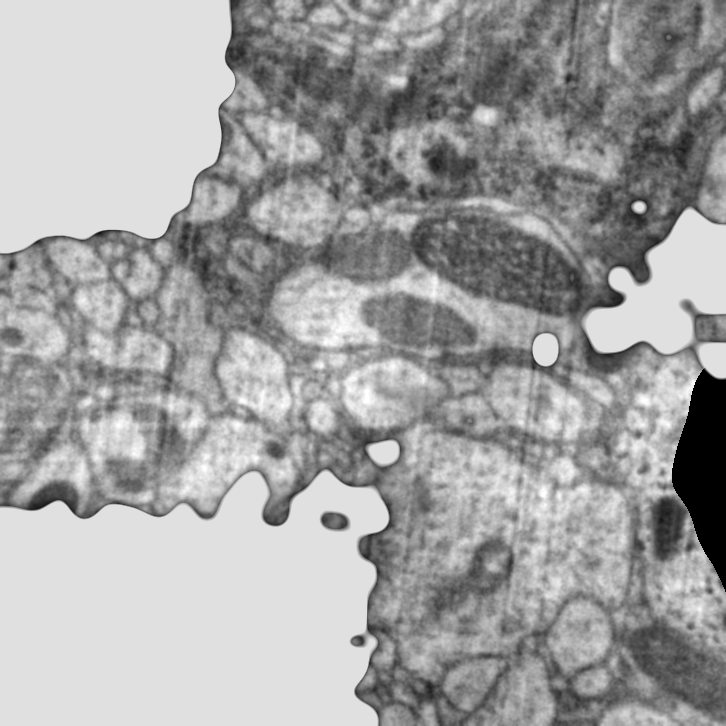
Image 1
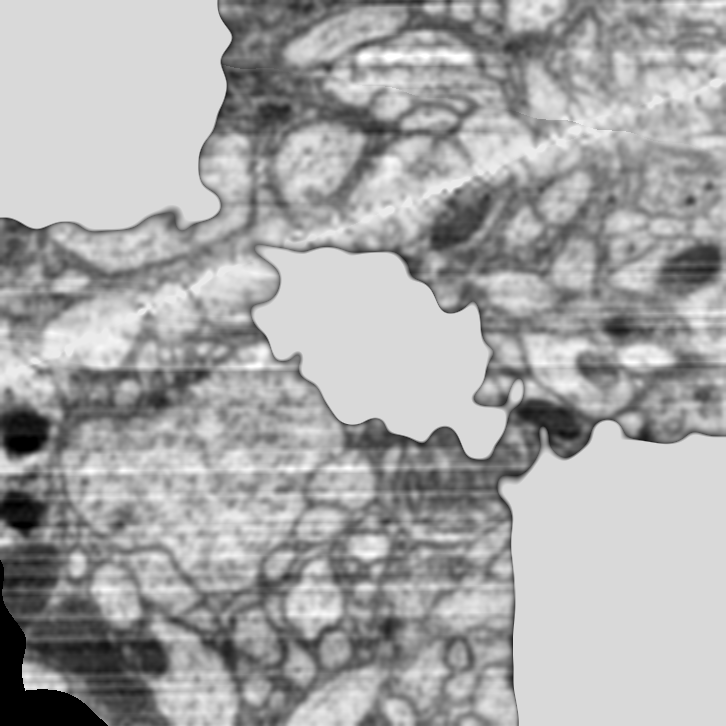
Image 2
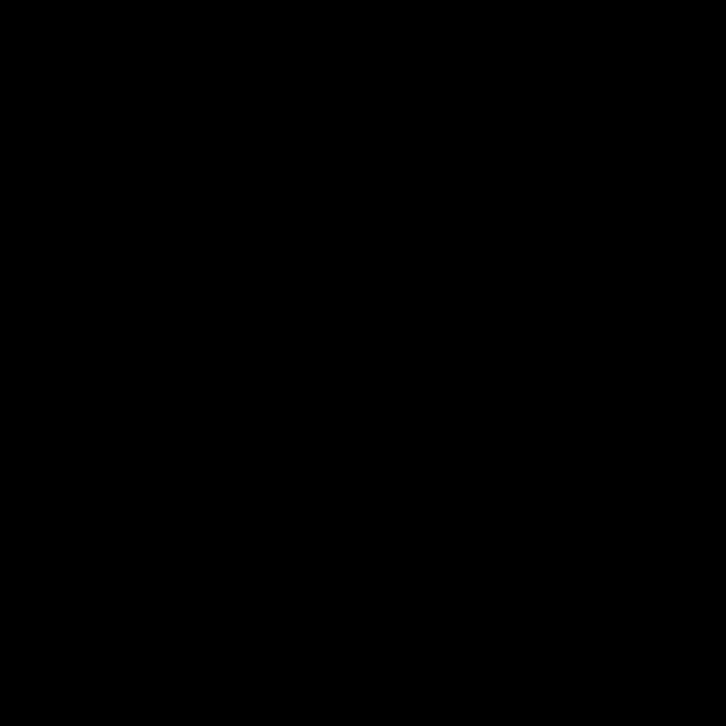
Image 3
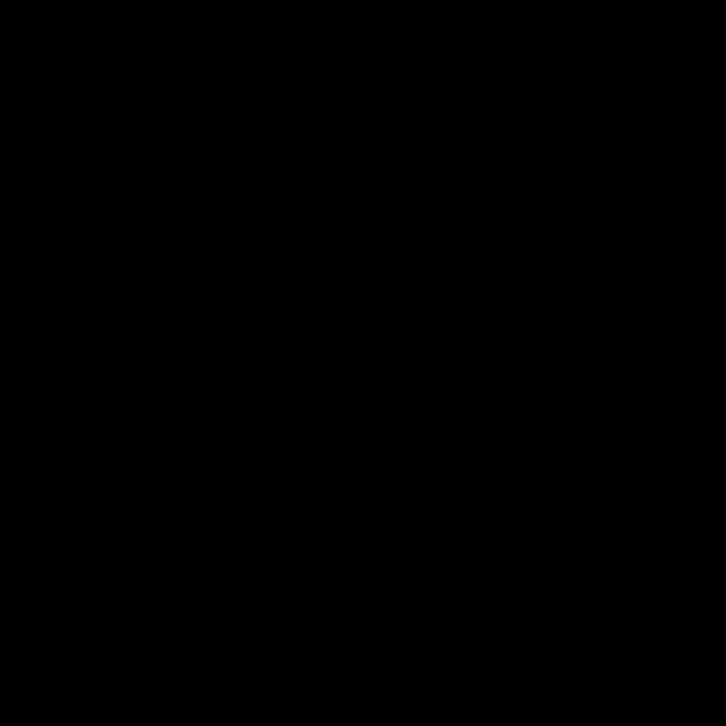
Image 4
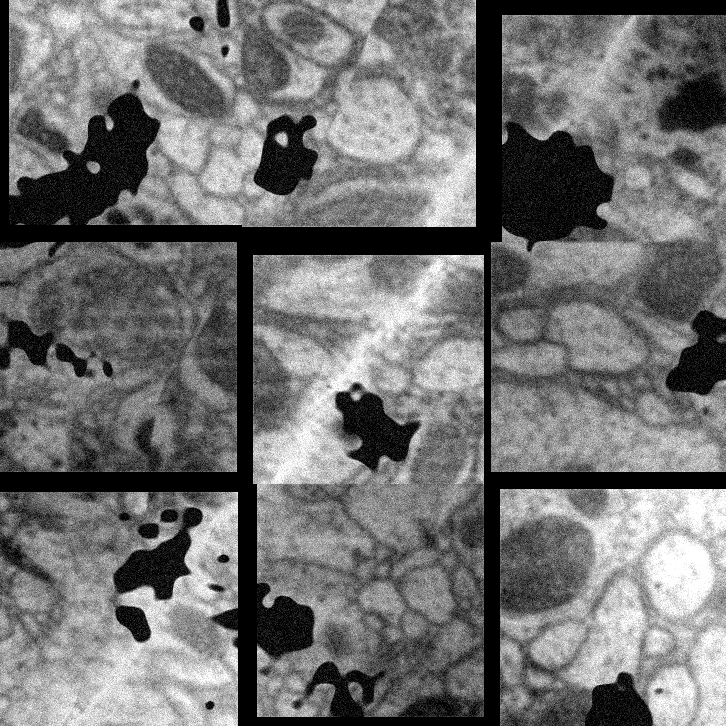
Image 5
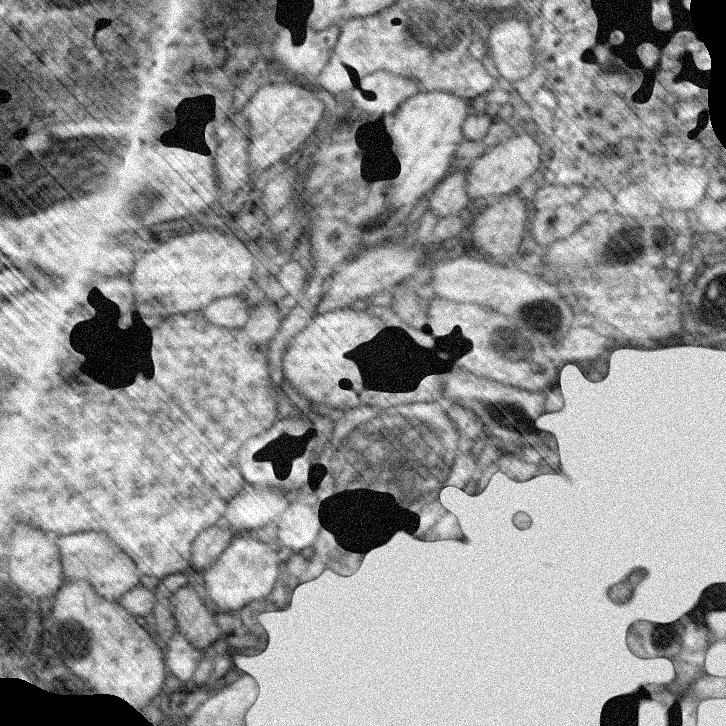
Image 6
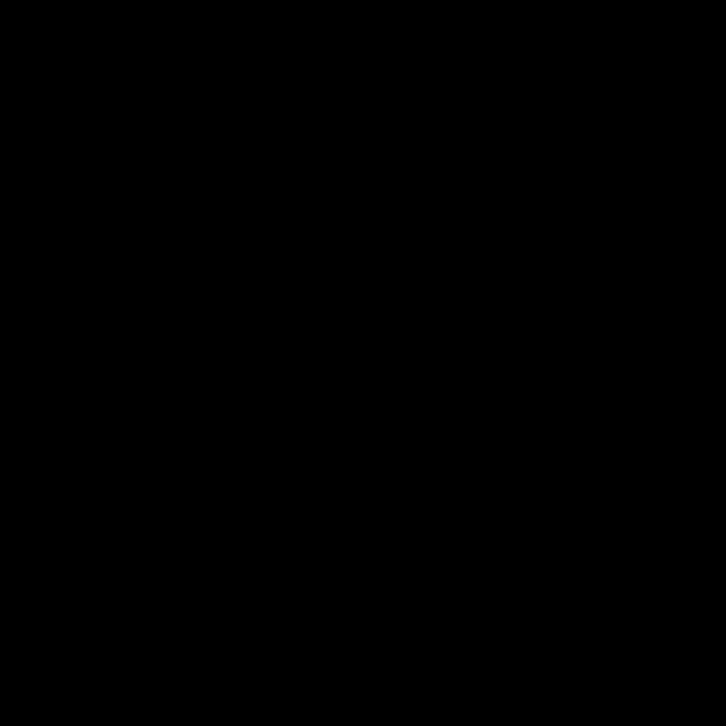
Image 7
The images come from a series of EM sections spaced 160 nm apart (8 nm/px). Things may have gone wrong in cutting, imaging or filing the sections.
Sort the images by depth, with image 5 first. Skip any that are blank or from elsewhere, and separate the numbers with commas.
5, 1, 6, 2

